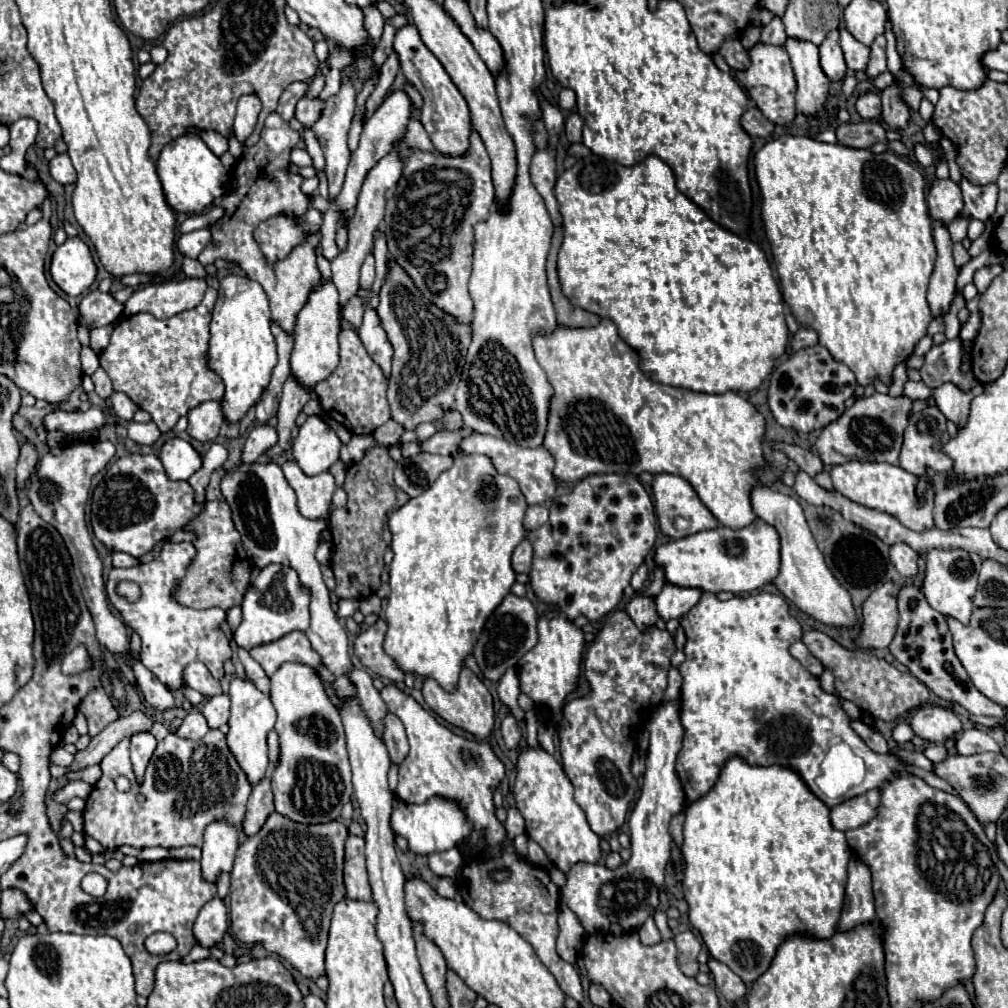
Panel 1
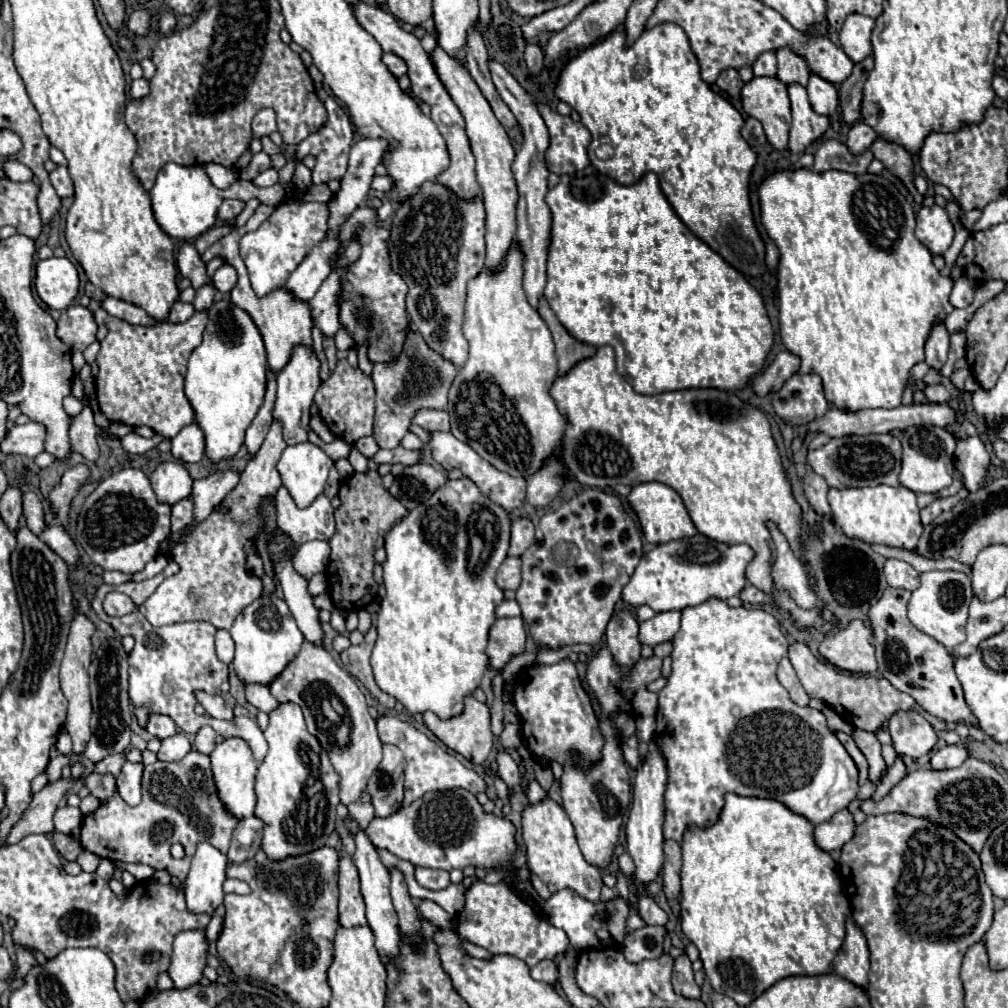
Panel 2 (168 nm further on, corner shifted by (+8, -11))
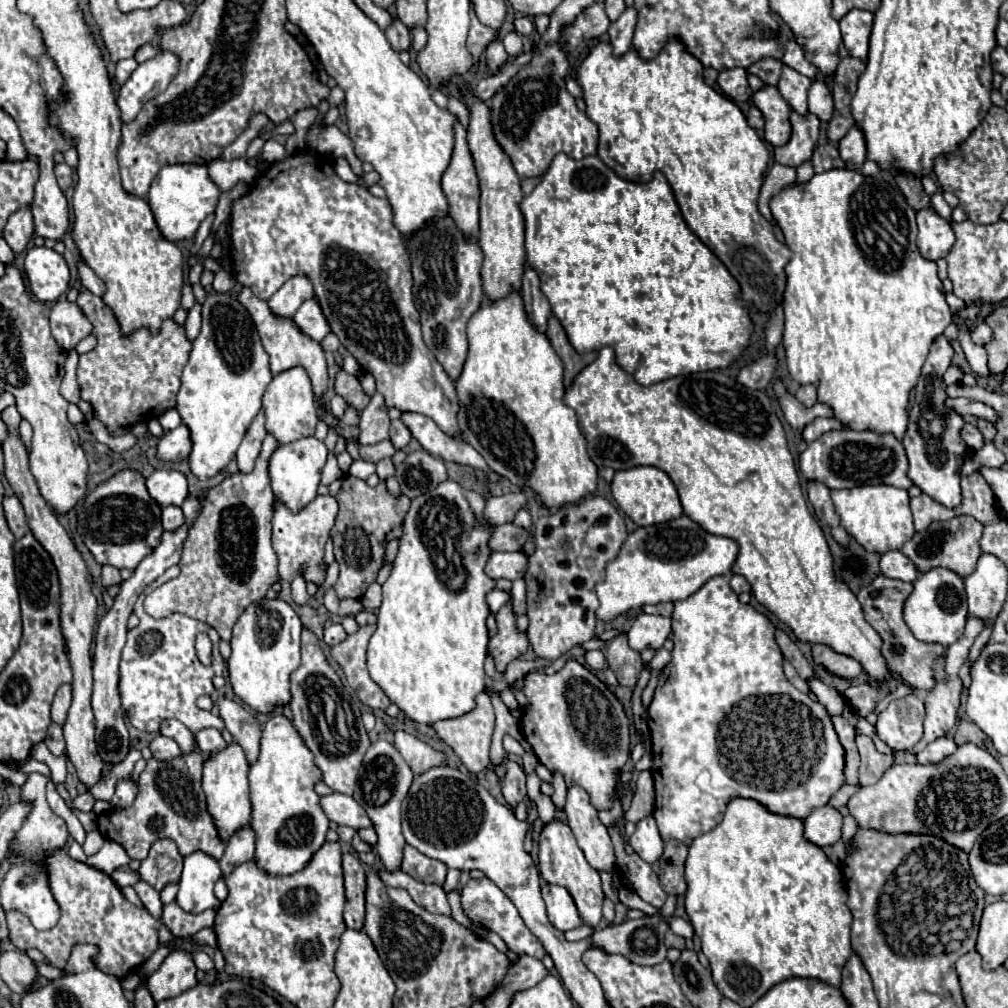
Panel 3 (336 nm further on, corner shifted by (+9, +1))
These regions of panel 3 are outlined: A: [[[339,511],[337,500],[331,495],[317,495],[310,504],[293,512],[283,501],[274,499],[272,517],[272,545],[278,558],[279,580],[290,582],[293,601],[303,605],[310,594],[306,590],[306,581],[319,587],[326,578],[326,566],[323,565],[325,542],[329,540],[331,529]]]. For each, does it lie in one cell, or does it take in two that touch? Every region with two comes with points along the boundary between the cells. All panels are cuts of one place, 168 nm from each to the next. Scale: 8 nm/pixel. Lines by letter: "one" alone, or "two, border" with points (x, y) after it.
A: two, border (306, 580), (303, 576), (302, 567), (290, 582)

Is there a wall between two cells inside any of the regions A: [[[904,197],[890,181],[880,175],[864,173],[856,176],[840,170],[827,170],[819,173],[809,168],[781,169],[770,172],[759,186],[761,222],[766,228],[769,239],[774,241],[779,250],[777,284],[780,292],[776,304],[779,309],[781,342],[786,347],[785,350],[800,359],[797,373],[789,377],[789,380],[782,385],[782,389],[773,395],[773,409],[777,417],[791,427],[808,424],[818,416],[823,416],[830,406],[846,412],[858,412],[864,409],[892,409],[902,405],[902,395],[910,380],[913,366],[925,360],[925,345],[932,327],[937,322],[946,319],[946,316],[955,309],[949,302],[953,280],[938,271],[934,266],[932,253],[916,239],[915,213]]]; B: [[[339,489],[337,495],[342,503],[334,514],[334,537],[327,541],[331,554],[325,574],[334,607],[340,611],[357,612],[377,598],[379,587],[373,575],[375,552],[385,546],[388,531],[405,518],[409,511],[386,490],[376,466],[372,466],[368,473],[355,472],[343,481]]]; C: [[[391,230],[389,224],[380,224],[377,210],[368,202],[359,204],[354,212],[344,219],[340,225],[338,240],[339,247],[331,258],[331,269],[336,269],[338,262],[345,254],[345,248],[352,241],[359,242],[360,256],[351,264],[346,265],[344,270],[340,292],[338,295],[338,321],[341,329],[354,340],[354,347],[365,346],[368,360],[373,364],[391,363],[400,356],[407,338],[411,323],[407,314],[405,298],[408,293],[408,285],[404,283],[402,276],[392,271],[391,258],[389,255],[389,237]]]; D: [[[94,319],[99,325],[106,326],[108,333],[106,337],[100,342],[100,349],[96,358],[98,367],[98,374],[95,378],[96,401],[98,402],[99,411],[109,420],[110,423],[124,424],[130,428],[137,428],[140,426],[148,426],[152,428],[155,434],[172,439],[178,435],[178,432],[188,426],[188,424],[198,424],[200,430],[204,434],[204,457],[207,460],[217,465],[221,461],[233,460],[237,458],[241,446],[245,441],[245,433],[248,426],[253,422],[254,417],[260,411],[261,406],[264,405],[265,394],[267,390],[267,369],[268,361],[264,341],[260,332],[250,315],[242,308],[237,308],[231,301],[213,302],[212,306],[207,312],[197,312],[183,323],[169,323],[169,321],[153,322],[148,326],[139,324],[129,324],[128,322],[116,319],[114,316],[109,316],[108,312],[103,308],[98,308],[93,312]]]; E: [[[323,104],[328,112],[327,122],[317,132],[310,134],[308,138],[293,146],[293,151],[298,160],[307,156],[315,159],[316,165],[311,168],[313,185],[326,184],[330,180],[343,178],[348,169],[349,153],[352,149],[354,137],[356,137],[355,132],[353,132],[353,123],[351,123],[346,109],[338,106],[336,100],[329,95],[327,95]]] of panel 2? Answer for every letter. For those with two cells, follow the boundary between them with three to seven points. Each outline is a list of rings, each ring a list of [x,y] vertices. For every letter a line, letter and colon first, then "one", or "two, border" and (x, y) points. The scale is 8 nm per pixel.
A: two, border (797, 373), (814, 372), (821, 379), (824, 397), (830, 405)
B: one
C: one
D: two, border (207, 312), (202, 339), (189, 355), (183, 376), (183, 392), (193, 410), (194, 422)
E: one

